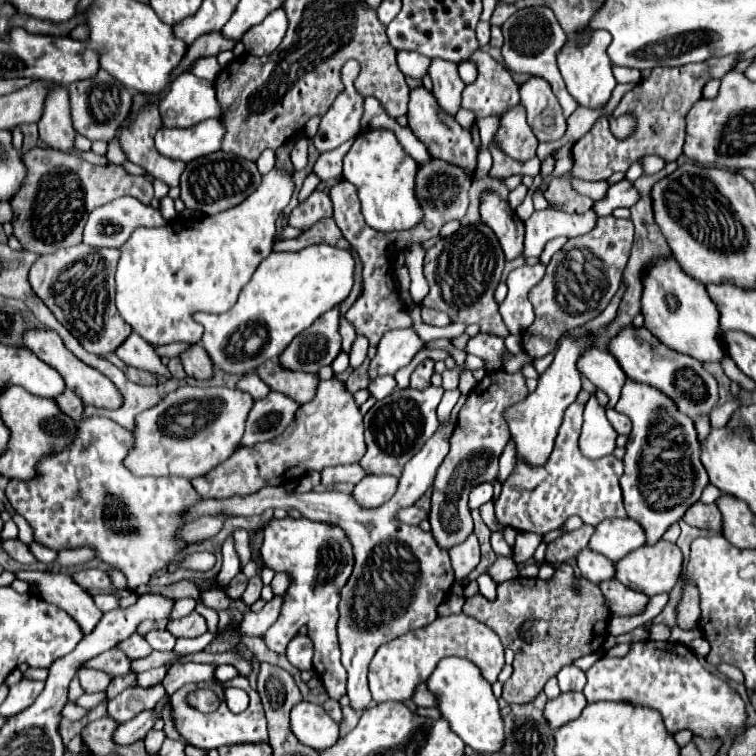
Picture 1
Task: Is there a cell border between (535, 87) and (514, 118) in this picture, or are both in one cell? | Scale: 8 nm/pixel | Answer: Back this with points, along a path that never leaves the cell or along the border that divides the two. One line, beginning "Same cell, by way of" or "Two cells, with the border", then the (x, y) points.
Two cells, with the border (520, 104), (526, 109), (527, 121), (529, 122), (529, 125), (531, 126), (531, 129), (533, 130), (535, 137), (537, 137), (537, 139), (540, 142)

